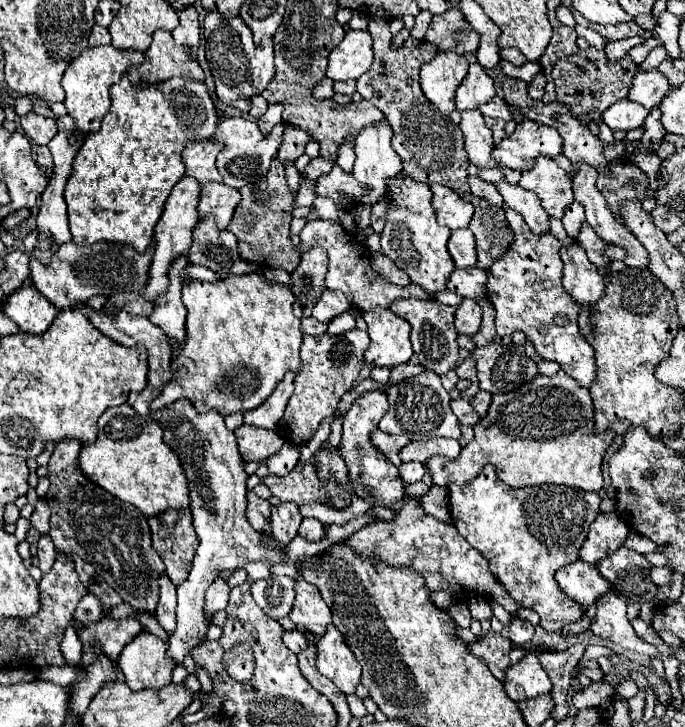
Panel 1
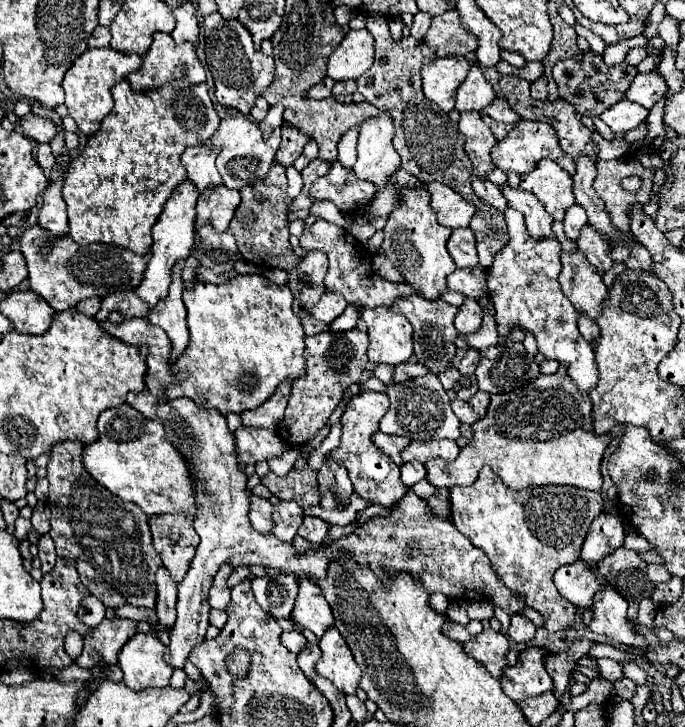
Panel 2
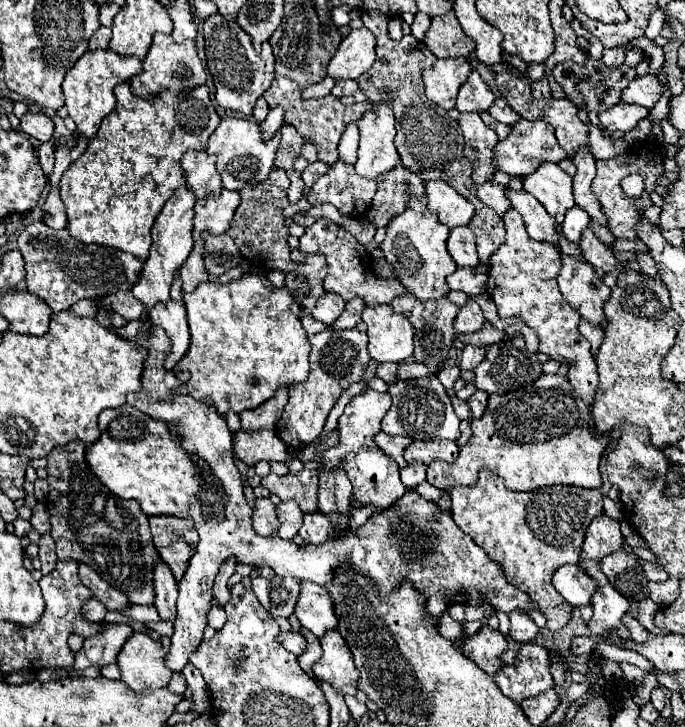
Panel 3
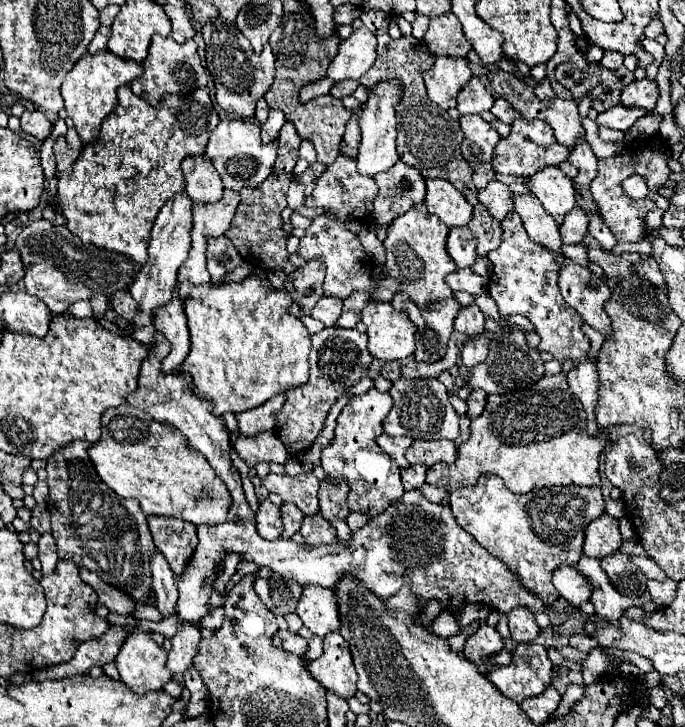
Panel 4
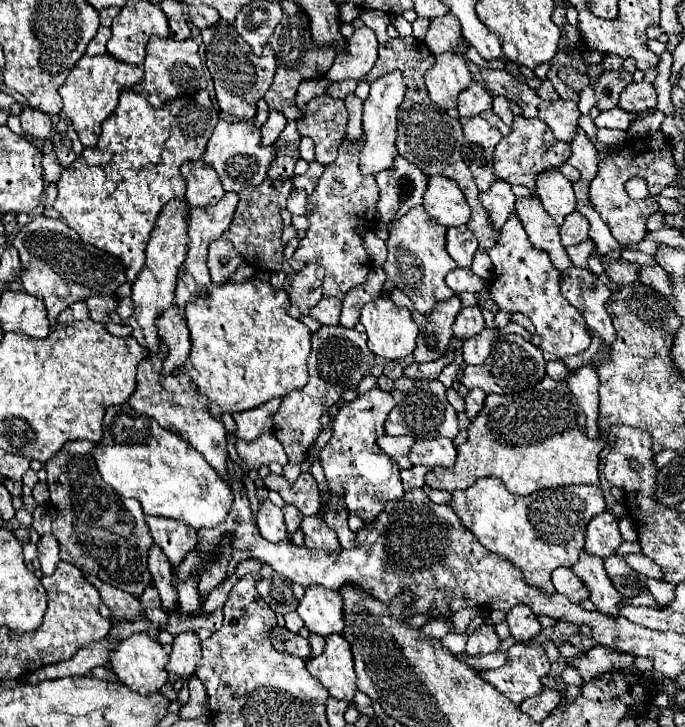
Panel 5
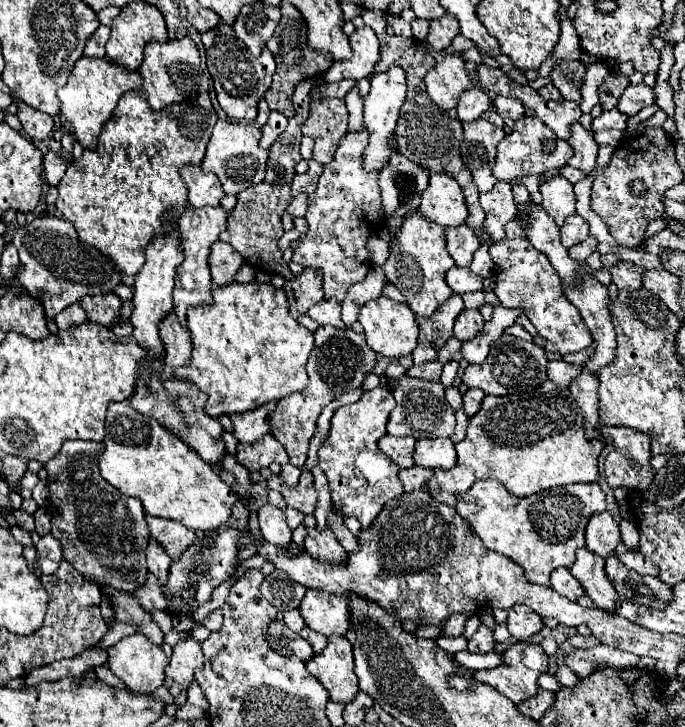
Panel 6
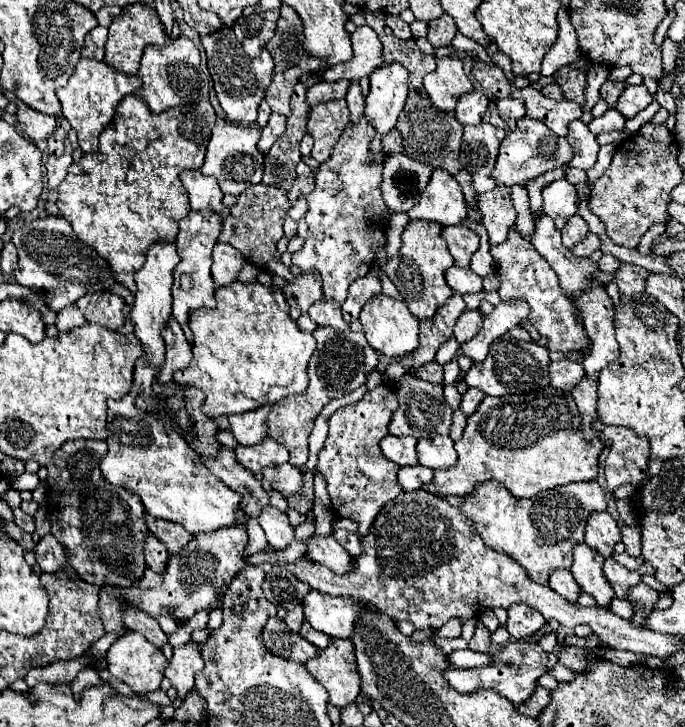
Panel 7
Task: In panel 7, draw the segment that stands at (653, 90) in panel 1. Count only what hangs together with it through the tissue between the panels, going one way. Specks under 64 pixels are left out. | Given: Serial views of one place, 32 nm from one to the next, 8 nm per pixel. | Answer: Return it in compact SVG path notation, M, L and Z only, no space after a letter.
M640 84L640 86L628 86L616 104L616 110L624 116L624 118L634 118L638 112L642 112L648 104L652 102L652 96L648 94L648 90Z

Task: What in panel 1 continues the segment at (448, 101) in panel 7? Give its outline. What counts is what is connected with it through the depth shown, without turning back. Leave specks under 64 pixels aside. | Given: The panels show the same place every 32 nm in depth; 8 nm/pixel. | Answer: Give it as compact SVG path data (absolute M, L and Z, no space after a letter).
M436 54L434 60L430 60L428 64L422 66L420 70L420 84L422 84L422 92L424 96L434 104L438 106L444 114L450 114L454 110L454 94L456 94L456 88L460 86L460 82L464 80L468 72L468 60L460 54Z

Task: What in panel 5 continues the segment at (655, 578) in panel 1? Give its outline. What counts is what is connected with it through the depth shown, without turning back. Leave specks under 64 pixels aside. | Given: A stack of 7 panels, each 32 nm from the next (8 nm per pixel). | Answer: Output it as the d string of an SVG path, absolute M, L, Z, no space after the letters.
M626 554L624 560L628 566L636 568L636 572L660 580L660 566L654 560L648 560L644 554Z

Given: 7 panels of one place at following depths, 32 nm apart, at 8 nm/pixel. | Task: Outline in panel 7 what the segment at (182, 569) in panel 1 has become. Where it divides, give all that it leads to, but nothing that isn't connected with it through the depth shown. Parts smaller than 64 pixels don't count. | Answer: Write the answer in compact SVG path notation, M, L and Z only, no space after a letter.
M146 514L144 518L148 530L168 546L168 552L180 552L180 548L188 544L188 540L192 540L192 534L180 528L180 524L172 524L168 520L156 520L150 514Z

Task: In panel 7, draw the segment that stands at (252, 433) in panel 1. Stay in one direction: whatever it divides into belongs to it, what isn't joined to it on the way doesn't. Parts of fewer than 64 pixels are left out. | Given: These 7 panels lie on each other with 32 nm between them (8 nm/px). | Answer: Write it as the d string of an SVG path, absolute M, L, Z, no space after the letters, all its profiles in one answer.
M266 438L256 446L236 446L234 452L236 460L252 474L260 474L264 466L288 462L288 450L276 444L272 438Z

